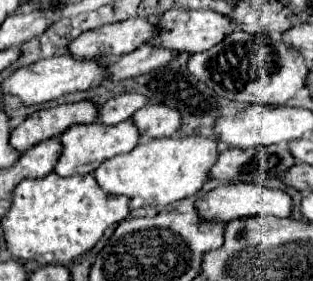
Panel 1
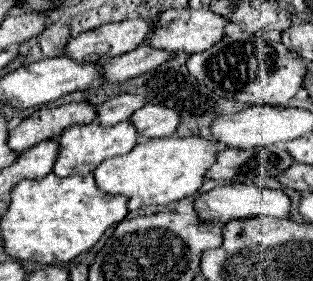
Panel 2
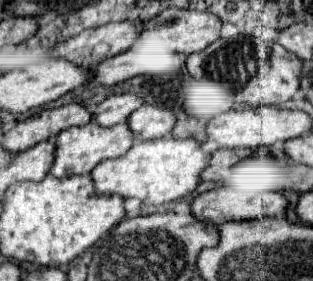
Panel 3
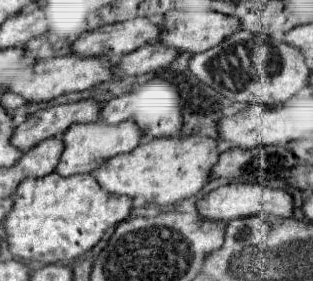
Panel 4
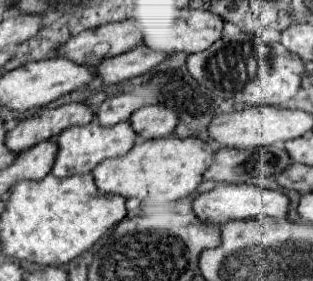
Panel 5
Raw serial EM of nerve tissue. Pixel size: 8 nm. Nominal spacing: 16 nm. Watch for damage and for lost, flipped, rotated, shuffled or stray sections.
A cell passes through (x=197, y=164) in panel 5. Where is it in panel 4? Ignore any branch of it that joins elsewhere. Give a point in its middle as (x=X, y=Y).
(x=165, y=171)

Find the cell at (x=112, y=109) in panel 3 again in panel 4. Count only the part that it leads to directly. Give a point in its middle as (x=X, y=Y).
(x=113, y=113)

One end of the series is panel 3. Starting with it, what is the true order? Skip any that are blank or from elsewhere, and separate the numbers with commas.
3, 5, 2, 1, 4

